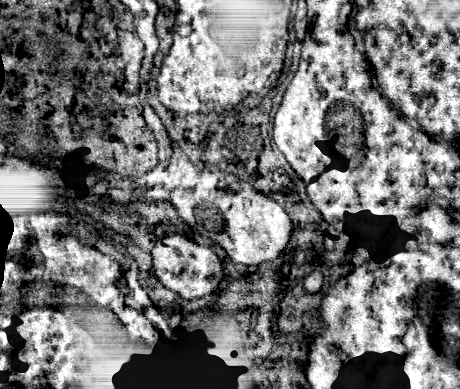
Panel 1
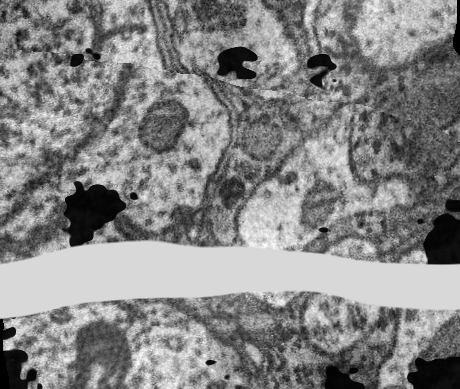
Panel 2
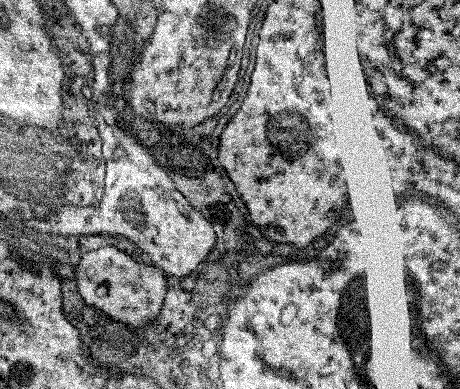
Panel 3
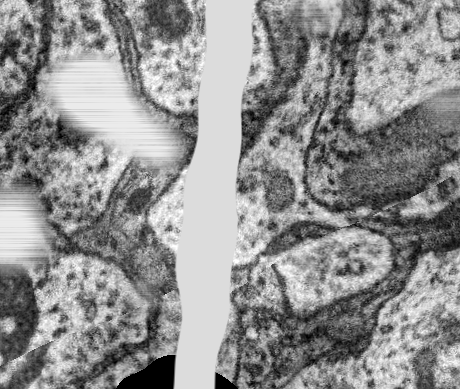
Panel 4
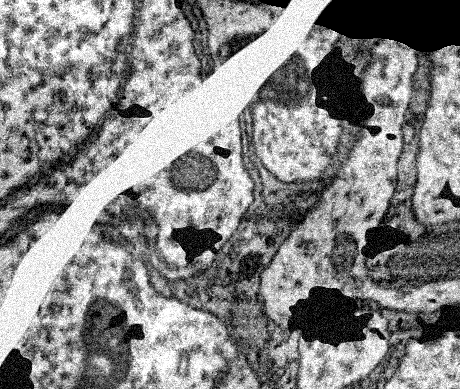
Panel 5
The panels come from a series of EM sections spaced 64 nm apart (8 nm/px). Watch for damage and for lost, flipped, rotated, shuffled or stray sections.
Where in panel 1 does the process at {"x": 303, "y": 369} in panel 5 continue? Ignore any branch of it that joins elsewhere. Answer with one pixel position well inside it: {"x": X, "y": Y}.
{"x": 191, "y": 270}

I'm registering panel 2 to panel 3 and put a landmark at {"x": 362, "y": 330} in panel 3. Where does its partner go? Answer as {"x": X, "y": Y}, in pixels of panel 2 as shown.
{"x": 106, "y": 365}

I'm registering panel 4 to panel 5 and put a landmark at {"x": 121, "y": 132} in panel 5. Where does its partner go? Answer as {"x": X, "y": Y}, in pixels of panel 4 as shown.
{"x": 34, "y": 110}

